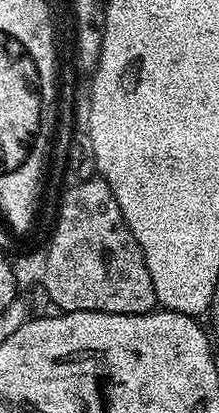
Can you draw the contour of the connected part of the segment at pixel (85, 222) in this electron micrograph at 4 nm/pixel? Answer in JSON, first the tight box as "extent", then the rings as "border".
{"extent":[40,175,158,315],"border":[[[97,175],[88,181],[73,182],[69,187],[71,189],[58,205],[58,222],[46,249],[46,270],[40,273],[40,285],[49,304],[64,313],[100,311],[107,315],[141,315],[151,312],[158,305],[152,275],[146,266],[142,248],[136,243],[120,211],[118,197],[112,195],[112,187],[108,187],[108,183]]]}

